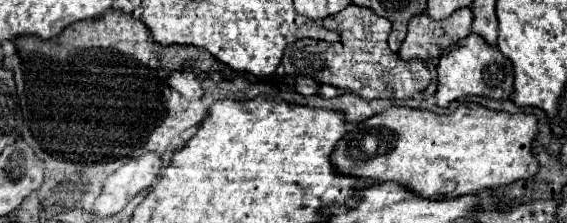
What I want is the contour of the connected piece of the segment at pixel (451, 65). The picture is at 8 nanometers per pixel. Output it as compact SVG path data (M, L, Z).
M470 33L464 37L458 47L442 51L438 61L438 91L436 103L448 107L450 101L468 97L468 95L486 95L494 99L508 99L514 93L514 65L504 57L496 47L488 45L480 35Z

